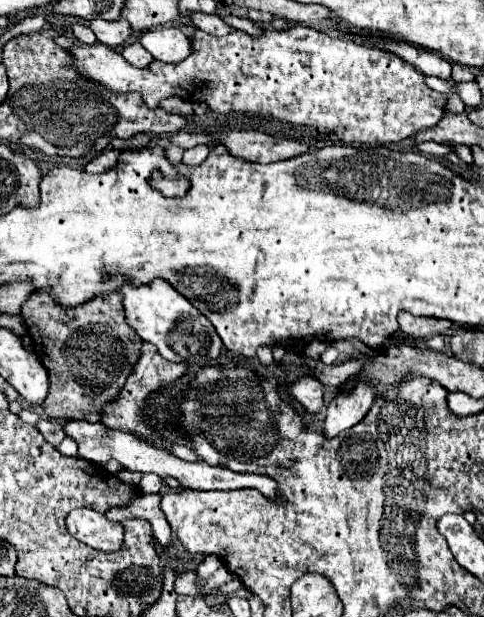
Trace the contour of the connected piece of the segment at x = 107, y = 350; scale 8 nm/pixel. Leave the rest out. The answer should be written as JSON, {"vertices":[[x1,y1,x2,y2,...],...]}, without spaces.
{"vertices":[[118,291,102,293,102,297,86,301,86,305,78,305,78,309,58,309,50,293,32,293,22,303,22,317,34,353,50,377,50,397,42,403,44,413,48,417,100,419,100,405,122,391,142,347,142,339,124,319,122,295]]}

